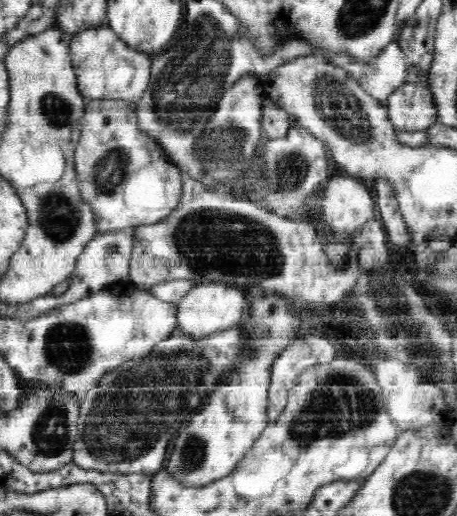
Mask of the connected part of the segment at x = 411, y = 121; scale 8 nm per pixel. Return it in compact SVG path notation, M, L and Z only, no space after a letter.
M404 83L383 104L388 105L389 120L397 131L426 130L438 120L436 100L428 85Z

